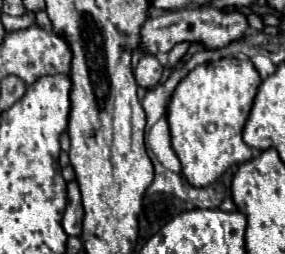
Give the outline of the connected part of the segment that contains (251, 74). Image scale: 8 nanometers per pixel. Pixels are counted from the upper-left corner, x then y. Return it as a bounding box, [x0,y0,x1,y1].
[166,58,260,186]

